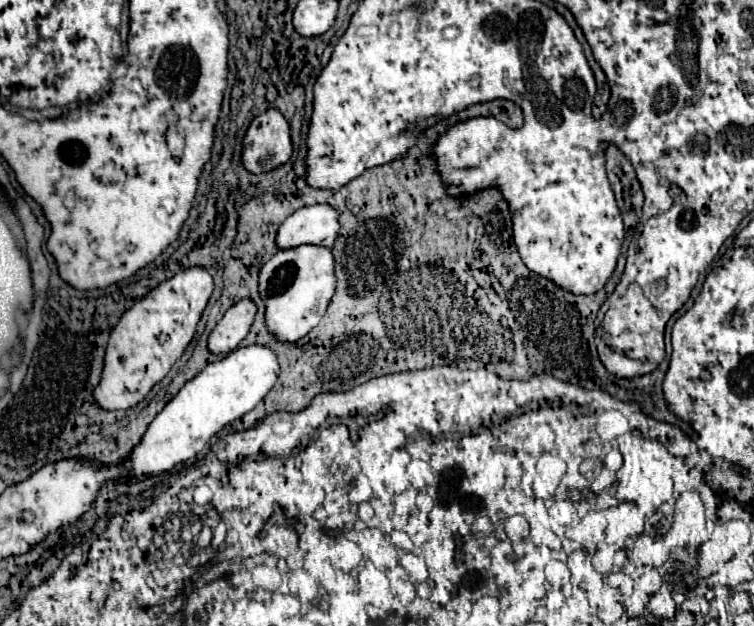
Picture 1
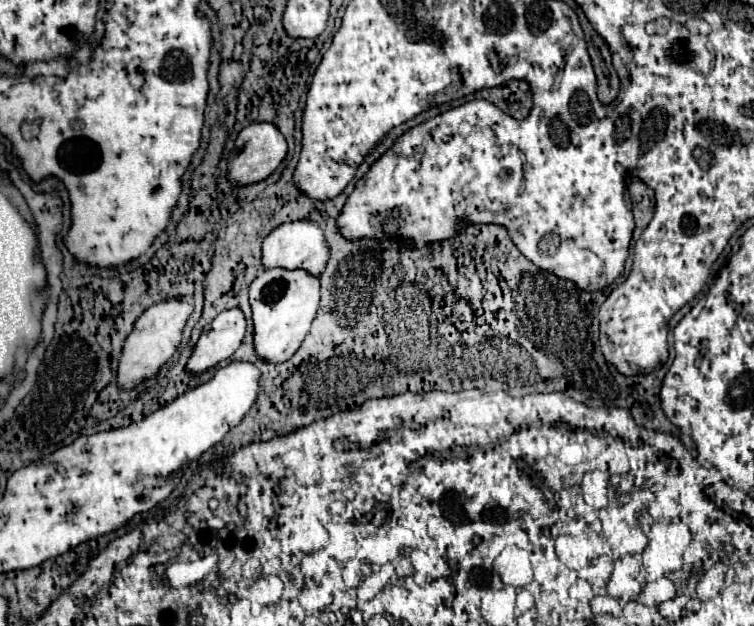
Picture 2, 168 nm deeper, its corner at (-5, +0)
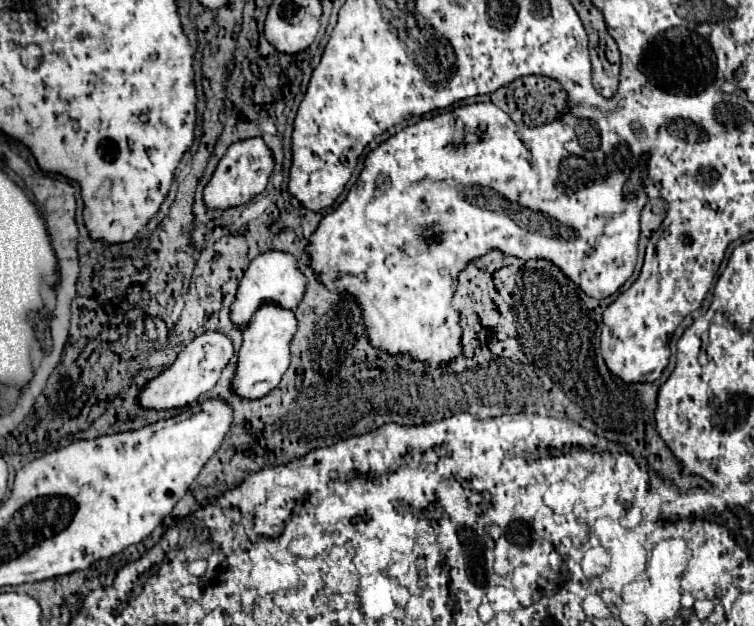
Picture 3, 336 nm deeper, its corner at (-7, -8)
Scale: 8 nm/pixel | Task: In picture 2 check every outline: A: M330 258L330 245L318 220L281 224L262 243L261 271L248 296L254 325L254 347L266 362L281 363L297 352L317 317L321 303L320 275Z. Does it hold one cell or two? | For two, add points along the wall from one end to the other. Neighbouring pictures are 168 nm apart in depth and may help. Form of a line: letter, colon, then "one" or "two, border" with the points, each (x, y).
A: two, border (262, 268), (279, 266), (292, 269), (294, 267), (303, 267), (310, 273), (319, 275)

